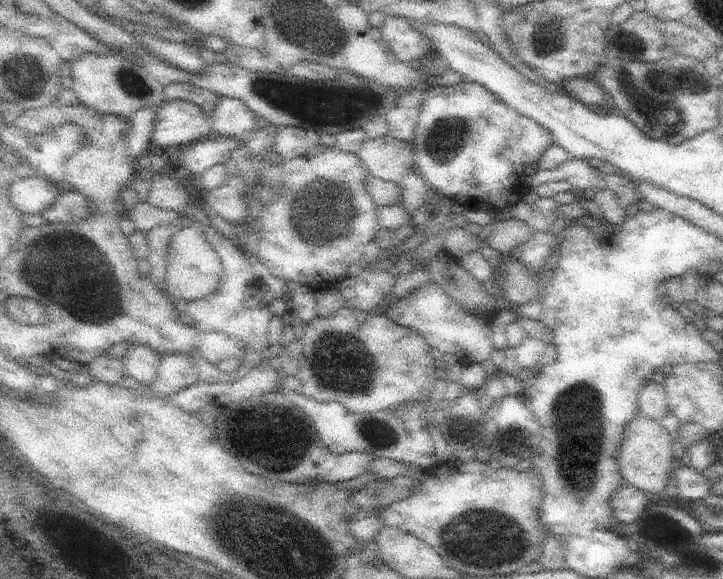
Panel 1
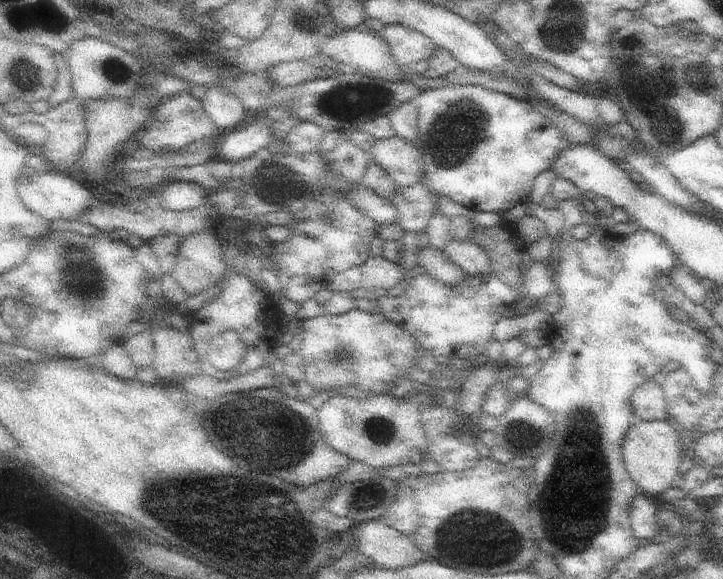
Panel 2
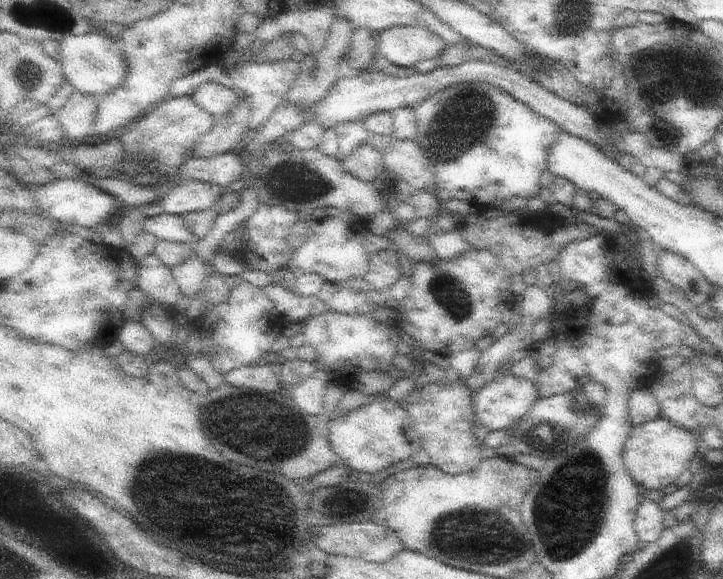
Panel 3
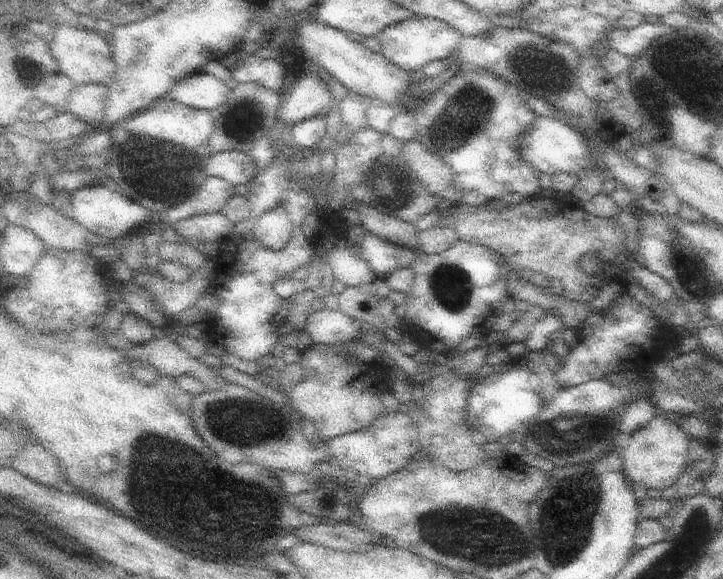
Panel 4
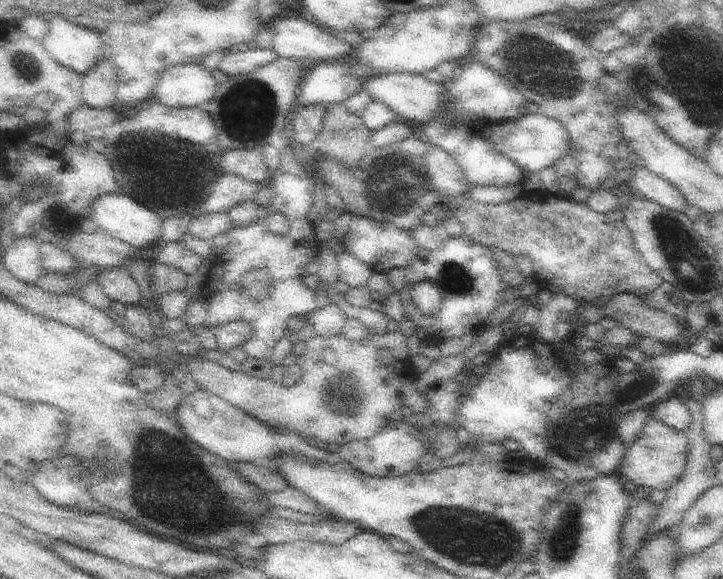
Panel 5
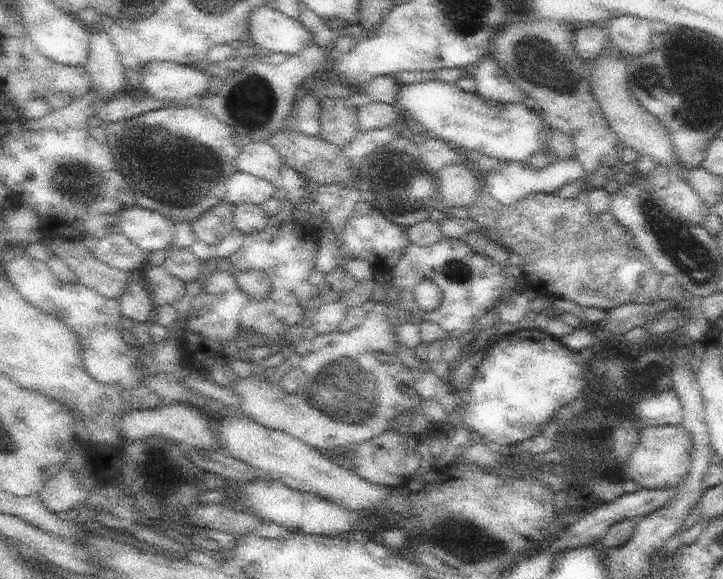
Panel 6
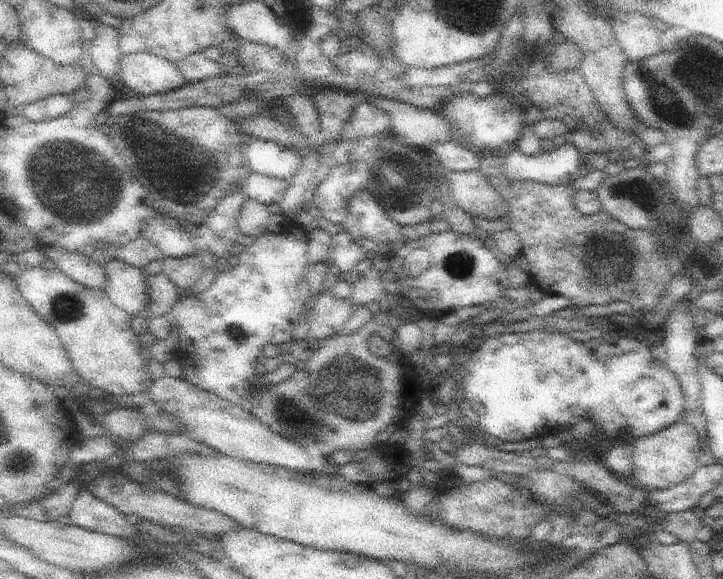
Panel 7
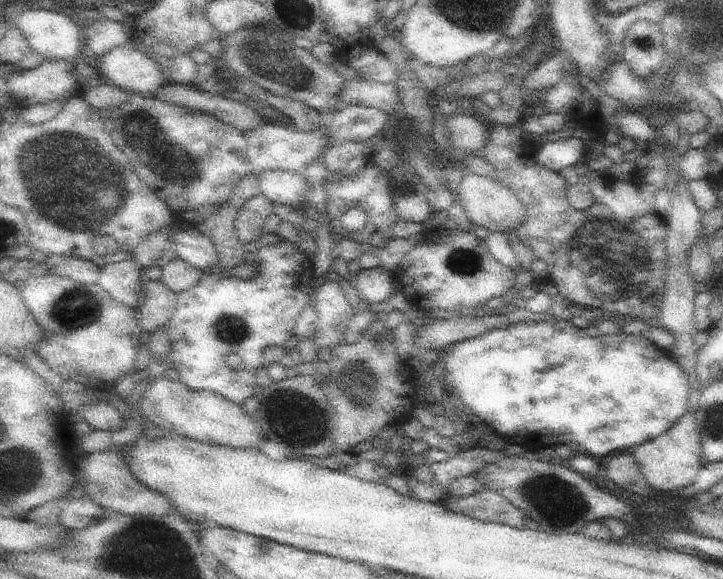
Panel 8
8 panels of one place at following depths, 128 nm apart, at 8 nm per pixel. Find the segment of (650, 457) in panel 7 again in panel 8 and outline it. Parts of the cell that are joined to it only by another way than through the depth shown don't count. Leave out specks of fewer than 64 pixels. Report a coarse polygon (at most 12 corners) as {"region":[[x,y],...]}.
{"region":[[686,412],[635,448],[648,484],[674,494],[703,467],[702,436]]}

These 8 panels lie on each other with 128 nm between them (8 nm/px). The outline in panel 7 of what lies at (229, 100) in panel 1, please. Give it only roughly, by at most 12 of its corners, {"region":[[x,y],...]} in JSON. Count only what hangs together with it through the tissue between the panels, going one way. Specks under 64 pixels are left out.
{"region":[[122,54],[118,78],[138,96],[188,83],[176,64]]}

